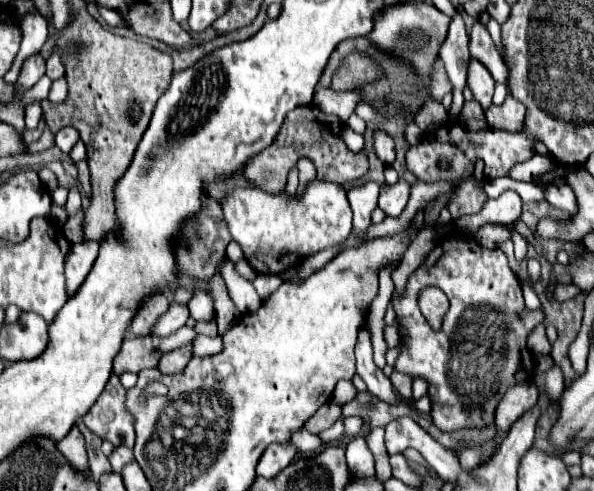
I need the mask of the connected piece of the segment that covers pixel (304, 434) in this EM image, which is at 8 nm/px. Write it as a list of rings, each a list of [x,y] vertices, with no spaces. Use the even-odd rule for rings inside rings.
[[[304,428],[291,434],[291,442],[298,454],[312,454],[312,452],[316,452],[316,450],[322,448],[320,438],[314,436],[314,434],[310,434],[310,432],[304,430]]]

